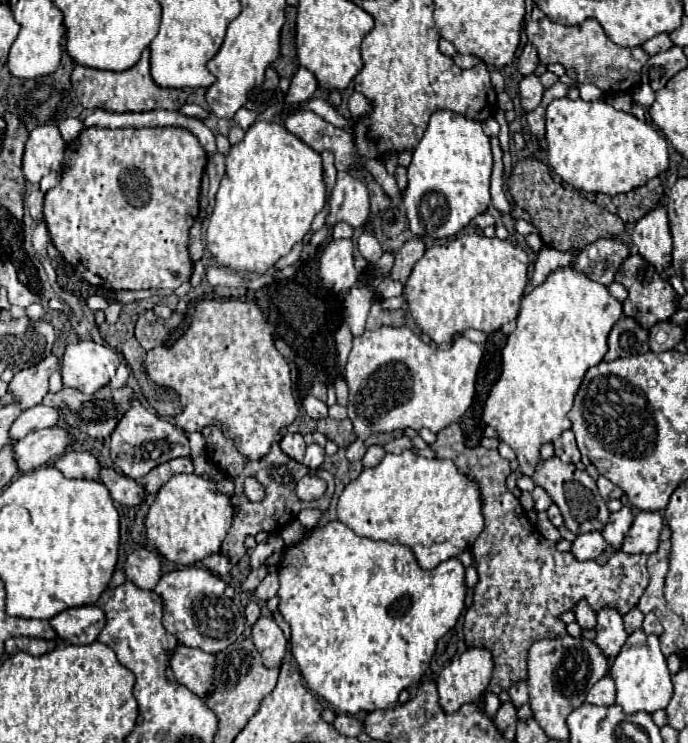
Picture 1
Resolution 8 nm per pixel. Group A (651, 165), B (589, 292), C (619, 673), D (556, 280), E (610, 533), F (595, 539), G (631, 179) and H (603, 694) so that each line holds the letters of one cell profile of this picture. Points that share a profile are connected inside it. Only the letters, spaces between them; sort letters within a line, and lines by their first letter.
A G
B D
C
E
F
H

